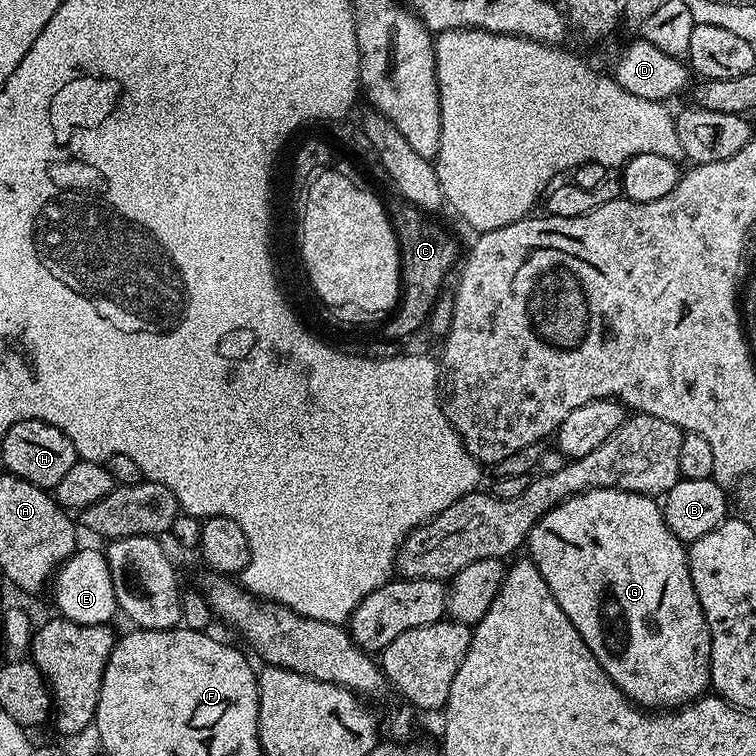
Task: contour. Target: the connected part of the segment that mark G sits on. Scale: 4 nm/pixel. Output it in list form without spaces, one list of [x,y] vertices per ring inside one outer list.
[[[593,488],[590,492],[572,496],[569,500],[563,500],[557,508],[552,508],[534,525],[526,541],[527,548],[527,559],[533,560],[542,578],[546,578],[546,586],[550,586],[550,594],[554,594],[558,606],[562,606],[566,618],[574,622],[574,630],[582,634],[586,646],[590,646],[602,670],[606,670],[614,686],[618,686],[618,690],[622,690],[622,694],[633,704],[645,710],[675,710],[699,700],[709,691],[712,682],[712,659],[710,658],[712,635],[702,614],[698,594],[694,594],[694,582],[690,582],[688,550],[666,526],[664,509],[653,497],[643,496],[637,492],[618,492],[615,488]]]

